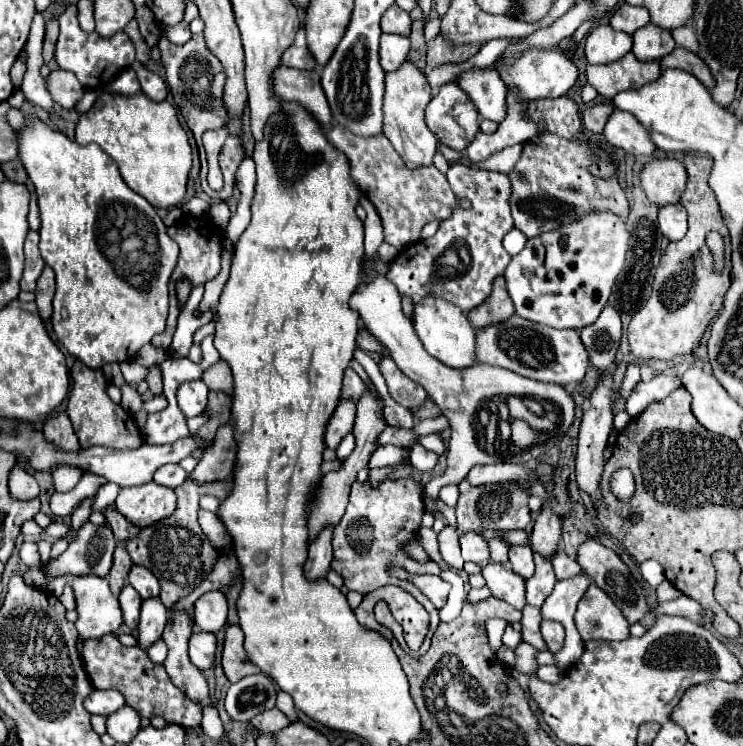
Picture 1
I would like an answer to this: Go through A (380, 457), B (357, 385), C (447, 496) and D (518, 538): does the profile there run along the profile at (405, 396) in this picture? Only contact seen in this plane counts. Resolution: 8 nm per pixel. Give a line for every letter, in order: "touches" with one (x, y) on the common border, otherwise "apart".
A: apart
B: apart
C: apart
D: apart

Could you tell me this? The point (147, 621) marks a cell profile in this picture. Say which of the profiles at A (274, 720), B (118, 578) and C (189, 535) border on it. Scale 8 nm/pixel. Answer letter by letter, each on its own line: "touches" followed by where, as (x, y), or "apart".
A: apart
B: apart
C: touches (162, 603)

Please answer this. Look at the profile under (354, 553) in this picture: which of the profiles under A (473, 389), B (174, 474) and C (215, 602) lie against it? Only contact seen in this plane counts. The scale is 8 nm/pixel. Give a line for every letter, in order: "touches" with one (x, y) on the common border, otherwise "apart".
A: touches (424, 498)
B: apart
C: apart

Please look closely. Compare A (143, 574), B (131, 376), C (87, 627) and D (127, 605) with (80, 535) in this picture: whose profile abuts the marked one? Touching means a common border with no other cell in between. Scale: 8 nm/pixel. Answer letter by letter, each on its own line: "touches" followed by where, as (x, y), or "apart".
A: apart
B: apart
C: touches (89, 574)
D: apart

